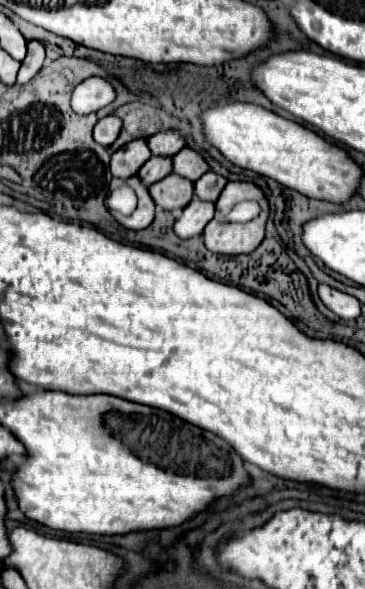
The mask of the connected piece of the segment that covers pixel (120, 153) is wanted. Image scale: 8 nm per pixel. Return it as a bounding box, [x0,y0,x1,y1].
[111,139,151,179]

